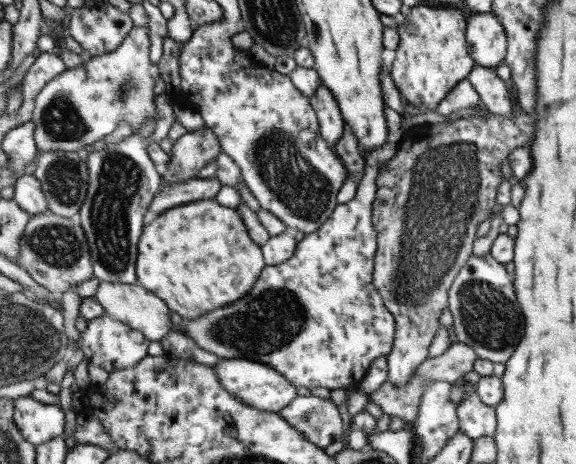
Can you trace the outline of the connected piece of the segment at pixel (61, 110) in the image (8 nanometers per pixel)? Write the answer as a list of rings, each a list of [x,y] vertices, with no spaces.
[[[134,27],[123,44],[115,51],[100,57],[86,57],[81,66],[66,68],[58,77],[46,84],[46,87],[36,98],[33,118],[36,124],[34,139],[38,149],[42,152],[76,152],[82,147],[89,150],[97,141],[103,141],[110,133],[118,129],[122,121],[126,121],[132,129],[132,136],[136,135],[149,119],[156,117],[156,66],[150,59],[150,33],[147,27]]]

